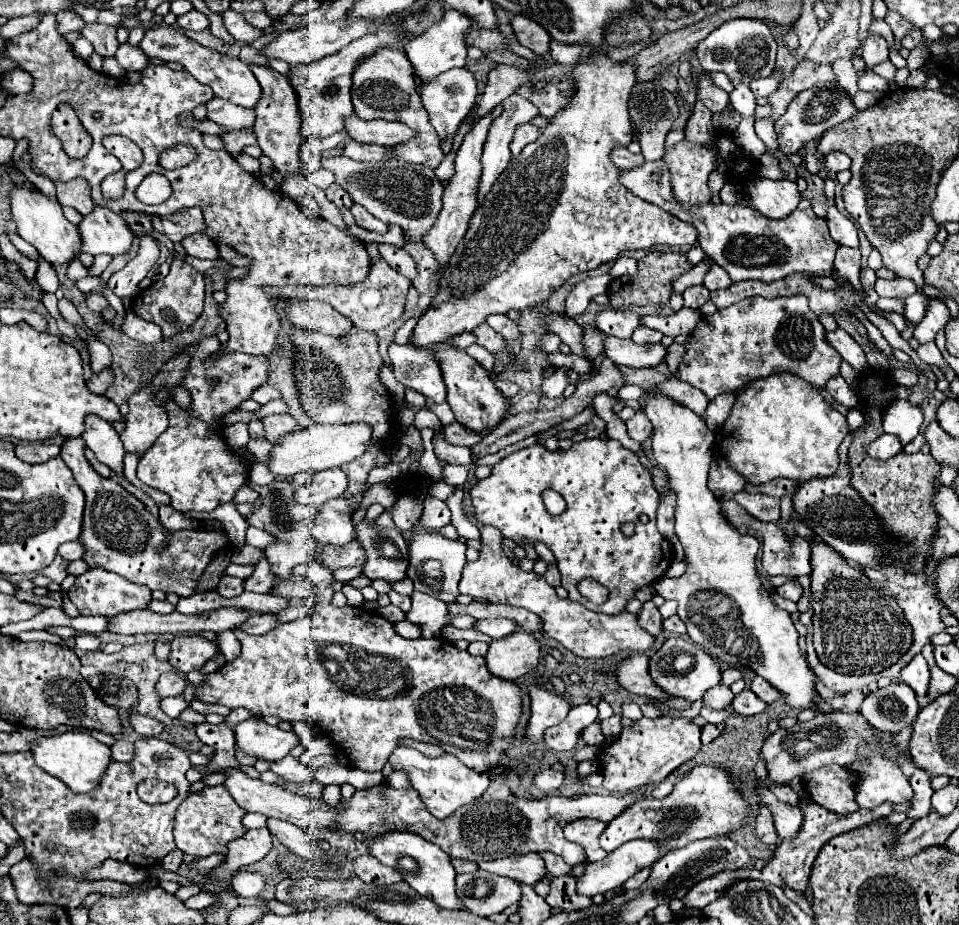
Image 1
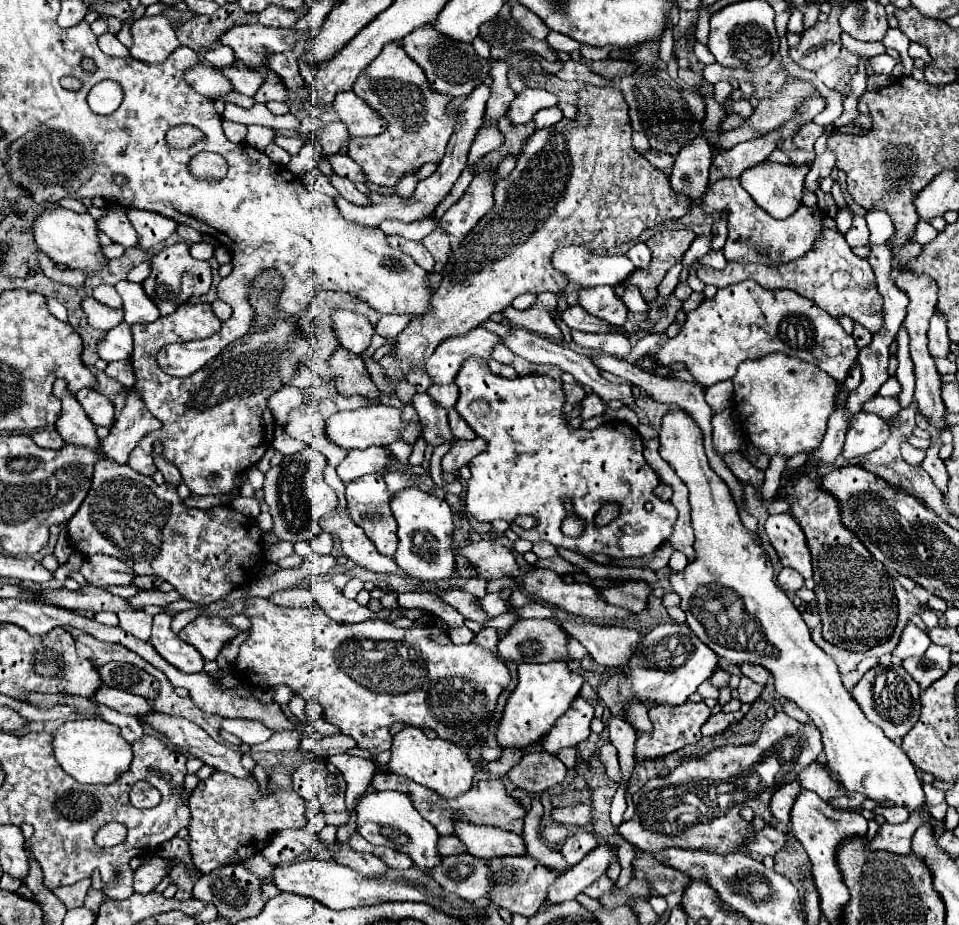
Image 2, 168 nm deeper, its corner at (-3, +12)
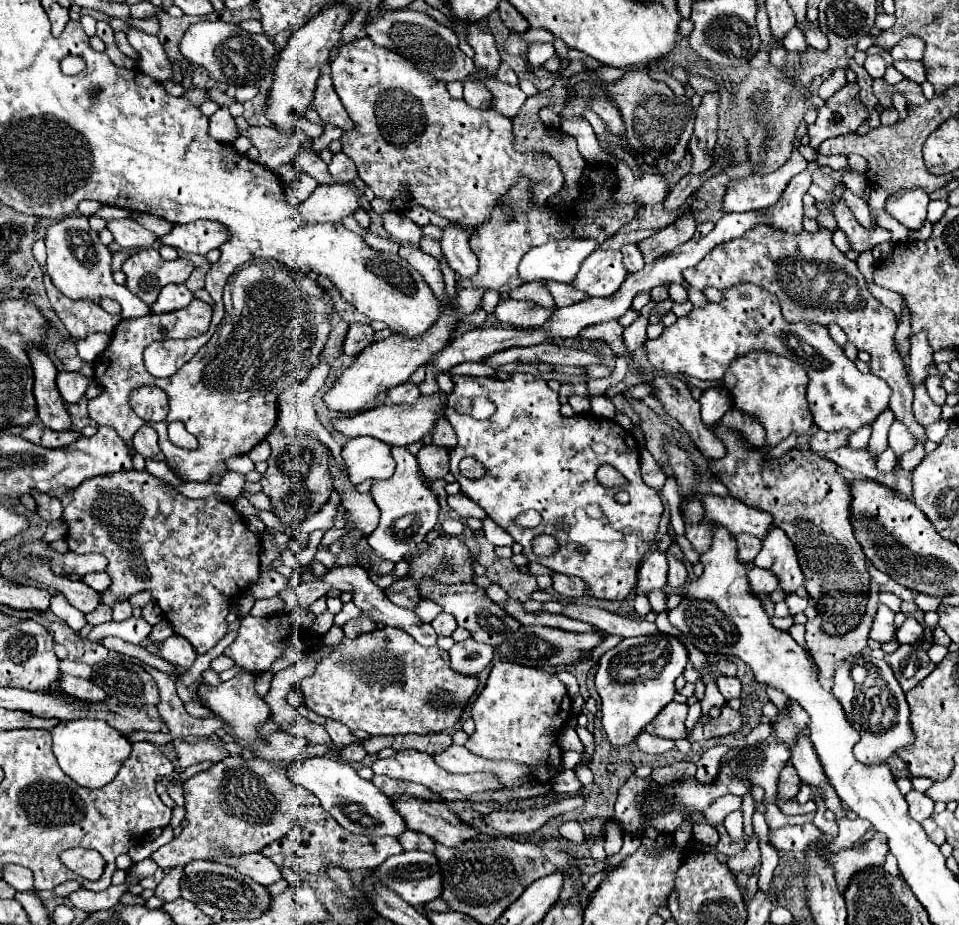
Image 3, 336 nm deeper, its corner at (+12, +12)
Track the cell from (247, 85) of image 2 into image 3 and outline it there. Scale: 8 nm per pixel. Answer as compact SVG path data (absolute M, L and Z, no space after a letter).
M240 86L240 88L236 88L236 96L234 98L236 98L236 102L248 102L256 94L258 94L256 86Z

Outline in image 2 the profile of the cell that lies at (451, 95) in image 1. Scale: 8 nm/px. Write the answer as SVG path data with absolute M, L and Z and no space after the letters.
M427 24L427 28L417 28L411 32L411 36L403 38L405 52L423 68L431 90L439 94L449 96L467 96L471 94L489 74L487 60L479 58L471 44L455 44L453 40L443 40L439 32L435 32L433 24Z

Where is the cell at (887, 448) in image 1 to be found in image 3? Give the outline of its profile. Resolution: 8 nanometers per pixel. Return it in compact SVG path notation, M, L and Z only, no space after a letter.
M818 430L816 434L810 436L810 448L818 454L830 452L830 450L836 450L840 446L846 446L848 436L850 436L850 432L824 432L824 430Z

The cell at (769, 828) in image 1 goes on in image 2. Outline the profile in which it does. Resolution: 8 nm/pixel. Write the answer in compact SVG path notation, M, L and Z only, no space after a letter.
M795 780L795 782L789 782L785 786L781 786L771 802L769 802L769 808L771 808L771 814L775 820L783 822L783 824L789 824L789 812L791 812L791 804L795 802L795 796L799 794L801 790L801 784Z

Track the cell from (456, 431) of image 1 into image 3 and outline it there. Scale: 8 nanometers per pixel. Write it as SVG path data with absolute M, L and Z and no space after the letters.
M446 418L440 420L440 424L432 432L432 444L444 446L444 448L454 448L456 446L456 434L452 432L452 426L446 422Z

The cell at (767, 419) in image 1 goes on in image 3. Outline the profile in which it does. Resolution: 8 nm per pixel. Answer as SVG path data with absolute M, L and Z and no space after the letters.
M750 352L732 362L732 368L724 374L724 386L728 388L734 406L752 414L766 428L766 446L776 446L786 436L804 434L812 426L812 412L806 402L808 376L800 364L770 352Z

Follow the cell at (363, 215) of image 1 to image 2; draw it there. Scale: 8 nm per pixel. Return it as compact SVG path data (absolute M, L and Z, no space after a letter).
M333 174L331 184L335 186L335 190L337 190L347 202L353 202L353 204L359 204L359 206L365 206L365 204L367 204L367 194L363 194L351 180Z

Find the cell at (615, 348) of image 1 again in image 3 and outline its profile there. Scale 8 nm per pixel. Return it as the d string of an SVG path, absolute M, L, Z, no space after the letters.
M500 300L498 306L494 308L494 318L504 324L504 326L514 326L514 328L530 328L536 324L544 324L544 320L548 320L548 314L552 314L552 310L542 308L534 302L526 302L526 300Z

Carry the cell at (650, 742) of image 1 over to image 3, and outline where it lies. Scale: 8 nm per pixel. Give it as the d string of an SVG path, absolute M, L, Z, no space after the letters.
M680 702L666 704L660 710L660 716L656 716L656 720L652 720L652 724L648 724L646 732L656 734L660 738L670 738L670 740L686 738L688 736L686 728L684 728L686 714L688 714L688 704L680 704Z

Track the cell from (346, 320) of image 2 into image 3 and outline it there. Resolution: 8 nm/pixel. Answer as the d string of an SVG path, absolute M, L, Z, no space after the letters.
M354 322L352 328L348 330L348 336L346 336L346 342L344 342L344 352L348 356L358 356L372 342L374 342L374 330L368 324Z

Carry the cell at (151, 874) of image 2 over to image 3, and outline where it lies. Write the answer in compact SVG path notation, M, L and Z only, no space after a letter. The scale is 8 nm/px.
M228 756L212 764L184 784L188 826L172 842L160 846L150 858L160 868L176 868L196 858L210 860L220 846L234 856L260 852L264 846L286 836L296 824L294 814L284 808L284 796L290 786L292 780L284 776L284 768L276 768L276 764L268 764L260 758Z

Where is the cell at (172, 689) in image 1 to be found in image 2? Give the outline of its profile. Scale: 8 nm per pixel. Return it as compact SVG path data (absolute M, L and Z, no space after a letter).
M161 612L155 616L153 634L149 642L171 666L179 668L183 674L197 674L203 670L203 658L191 644L183 642L171 630L171 618L167 614Z

